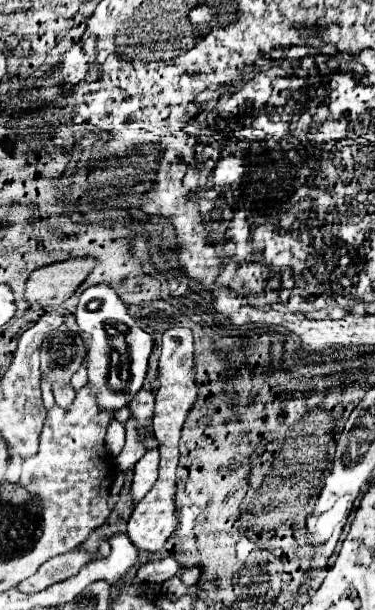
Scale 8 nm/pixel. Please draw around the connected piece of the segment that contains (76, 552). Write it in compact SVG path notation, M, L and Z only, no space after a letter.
M72 549L70 553L52 557L32 577L28 577L20 585L20 589L22 589L22 593L42 591L42 589L46 589L46 587L50 587L50 585L78 573L78 569L88 561L92 561L92 557L84 549Z

